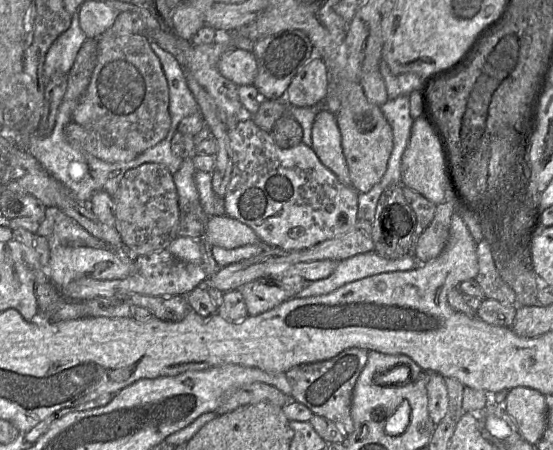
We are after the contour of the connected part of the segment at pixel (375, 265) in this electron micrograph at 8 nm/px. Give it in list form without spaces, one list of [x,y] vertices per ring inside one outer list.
[[[366,252],[362,254],[357,254],[348,259],[339,261],[333,273],[327,278],[307,283],[307,285],[299,293],[297,293],[294,296],[294,298],[308,298],[308,297],[328,294],[348,283],[363,278],[367,278],[370,276],[374,276],[381,273],[387,273],[387,272],[409,271],[418,267],[419,264],[423,264],[423,263],[419,263],[415,258],[415,256],[411,253],[408,253],[405,256],[398,259],[386,259],[379,256],[375,252]]]

